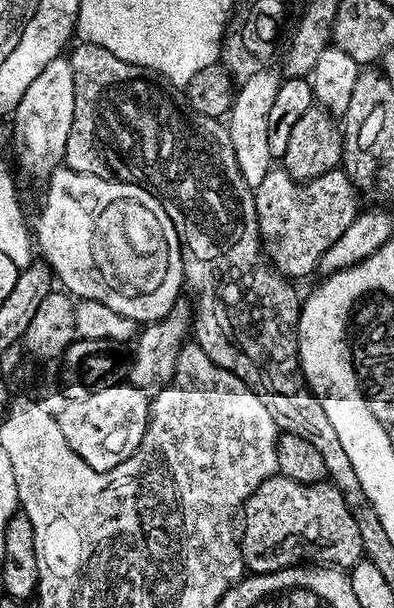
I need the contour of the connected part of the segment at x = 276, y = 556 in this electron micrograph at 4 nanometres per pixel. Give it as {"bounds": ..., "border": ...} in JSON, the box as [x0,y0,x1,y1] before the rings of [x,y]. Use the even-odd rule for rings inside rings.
{"bounds":[241,476,364,575],"border":[[[282,476],[266,478],[243,503],[241,545],[246,569],[252,575],[271,574],[274,570],[286,570],[292,564],[298,563],[300,561],[298,552],[291,550],[294,546],[304,546],[305,549],[311,550],[312,556],[315,557],[312,559],[336,568],[350,568],[364,557],[361,532],[357,532],[357,520],[353,520],[351,509],[345,504],[343,493],[338,488],[327,482],[315,485],[297,483]]]}

